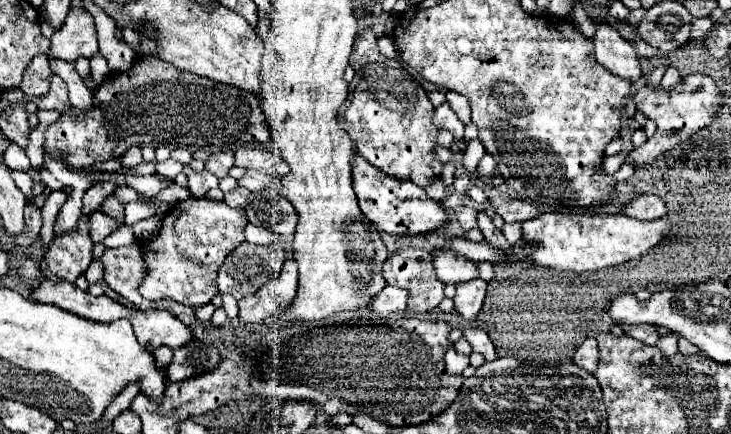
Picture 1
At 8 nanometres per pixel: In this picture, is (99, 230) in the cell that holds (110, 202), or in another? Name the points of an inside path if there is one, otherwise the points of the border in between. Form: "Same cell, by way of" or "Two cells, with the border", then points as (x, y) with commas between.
Two cells, with the border (100, 214), (112, 218), (117, 218), (123, 224)

